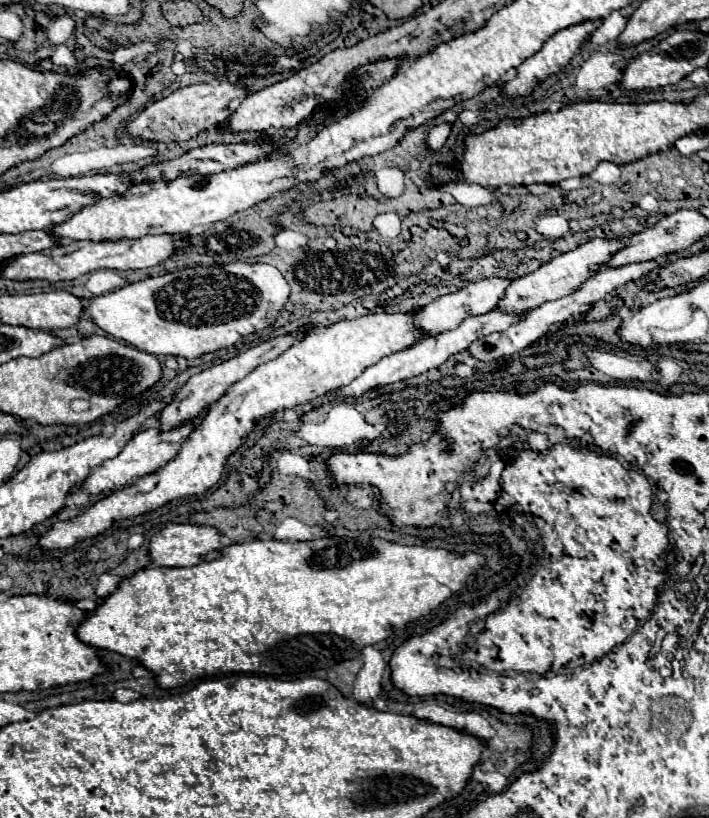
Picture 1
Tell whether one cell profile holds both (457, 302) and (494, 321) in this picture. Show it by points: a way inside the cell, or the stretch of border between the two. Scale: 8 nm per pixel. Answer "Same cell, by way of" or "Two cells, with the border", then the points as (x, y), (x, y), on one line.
Two cells, with the border (424, 335), (436, 336), (438, 333), (456, 329), (464, 319), (476, 315), (484, 315), (484, 313), (489, 313), (492, 309), (497, 308)

